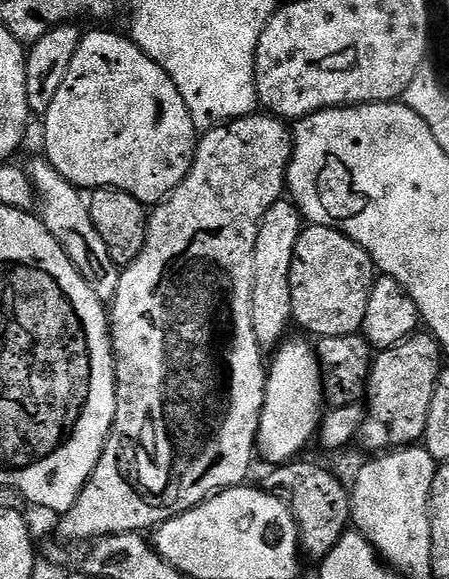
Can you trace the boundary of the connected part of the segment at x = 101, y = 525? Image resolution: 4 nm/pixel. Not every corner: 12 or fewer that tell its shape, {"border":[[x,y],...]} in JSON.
{"border":[[210,128],[108,307],[116,417],[60,538],[249,480],[254,250],[292,131]]}

